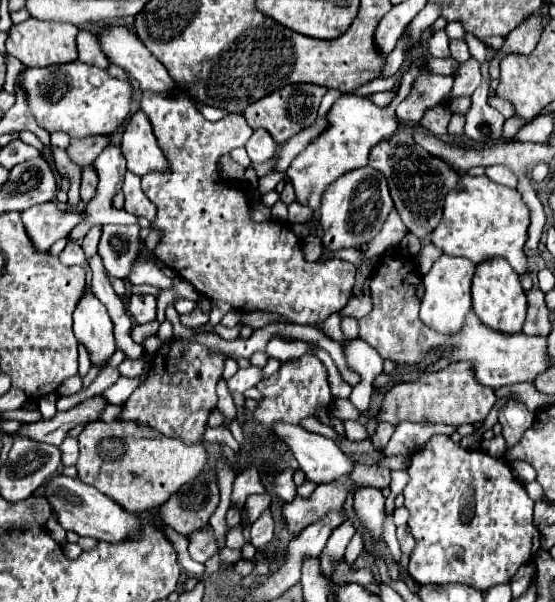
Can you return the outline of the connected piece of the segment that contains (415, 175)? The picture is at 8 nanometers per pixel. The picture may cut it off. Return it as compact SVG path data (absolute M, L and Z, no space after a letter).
M400 129L394 133L392 139L380 141L370 151L368 165L380 171L388 179L394 207L400 219L404 221L406 229L414 233L418 239L428 237L432 229L438 227L438 221L442 219L442 205L444 205L446 193L458 187L460 173L454 171L454 167L446 165L446 161L430 155L420 145L416 145L410 129Z

